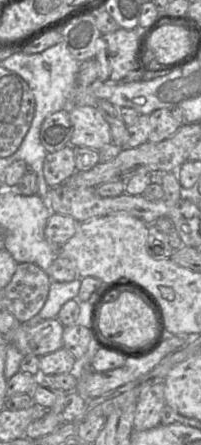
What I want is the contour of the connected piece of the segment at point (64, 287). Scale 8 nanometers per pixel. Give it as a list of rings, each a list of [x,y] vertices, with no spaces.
[[[76,278],[70,282],[52,281],[48,298],[40,312],[26,322],[28,326],[51,318],[57,318],[61,307],[69,300],[76,299],[81,287],[82,278]]]

